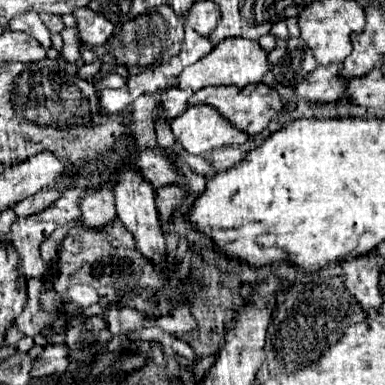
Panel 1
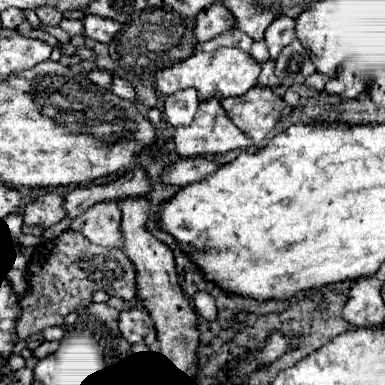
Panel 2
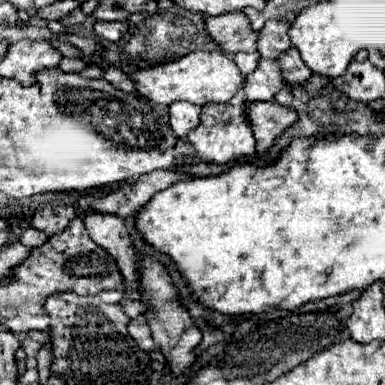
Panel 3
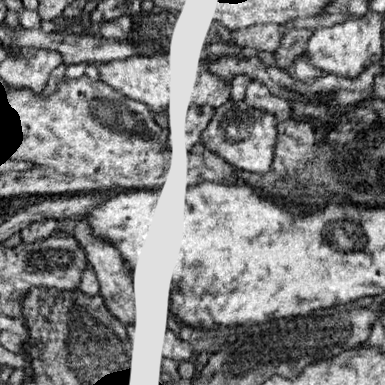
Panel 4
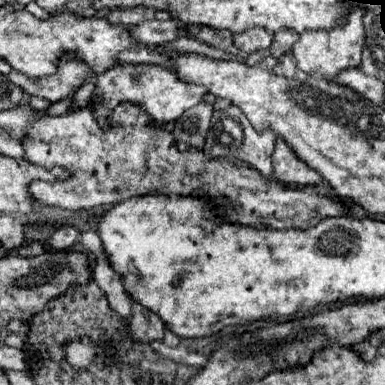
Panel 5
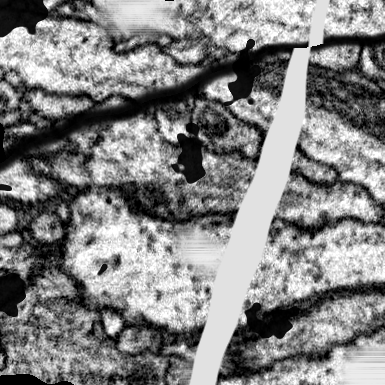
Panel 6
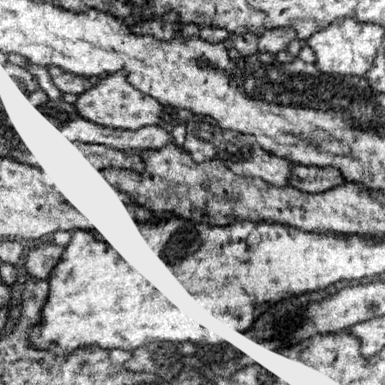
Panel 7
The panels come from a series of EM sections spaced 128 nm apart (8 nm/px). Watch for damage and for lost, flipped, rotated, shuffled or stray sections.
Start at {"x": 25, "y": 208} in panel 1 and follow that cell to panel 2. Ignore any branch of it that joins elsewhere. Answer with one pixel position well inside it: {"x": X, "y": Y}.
{"x": 47, "y": 211}

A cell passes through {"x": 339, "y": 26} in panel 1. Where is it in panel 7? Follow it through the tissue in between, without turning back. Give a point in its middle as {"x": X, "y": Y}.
{"x": 348, "y": 48}

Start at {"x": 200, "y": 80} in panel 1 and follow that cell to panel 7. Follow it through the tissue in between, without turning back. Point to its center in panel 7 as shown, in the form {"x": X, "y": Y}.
{"x": 117, "y": 105}

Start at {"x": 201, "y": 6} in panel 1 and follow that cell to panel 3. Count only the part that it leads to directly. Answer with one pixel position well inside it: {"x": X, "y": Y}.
{"x": 233, "y": 32}

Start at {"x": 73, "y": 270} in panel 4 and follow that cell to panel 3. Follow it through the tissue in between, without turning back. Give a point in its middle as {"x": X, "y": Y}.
{"x": 69, "y": 263}

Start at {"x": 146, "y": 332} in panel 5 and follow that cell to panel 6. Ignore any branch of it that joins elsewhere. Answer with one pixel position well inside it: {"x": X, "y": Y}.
{"x": 134, "y": 340}

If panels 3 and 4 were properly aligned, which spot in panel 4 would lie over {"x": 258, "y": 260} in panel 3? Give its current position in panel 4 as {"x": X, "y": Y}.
{"x": 267, "y": 262}

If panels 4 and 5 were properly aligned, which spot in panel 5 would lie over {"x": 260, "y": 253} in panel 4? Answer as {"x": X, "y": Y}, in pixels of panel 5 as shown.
{"x": 250, "y": 250}

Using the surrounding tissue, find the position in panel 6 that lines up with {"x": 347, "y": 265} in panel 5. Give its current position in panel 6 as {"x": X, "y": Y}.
{"x": 350, "y": 261}

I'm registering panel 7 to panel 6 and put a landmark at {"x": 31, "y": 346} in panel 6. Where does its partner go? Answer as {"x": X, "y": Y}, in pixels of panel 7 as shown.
{"x": 36, "y": 373}

